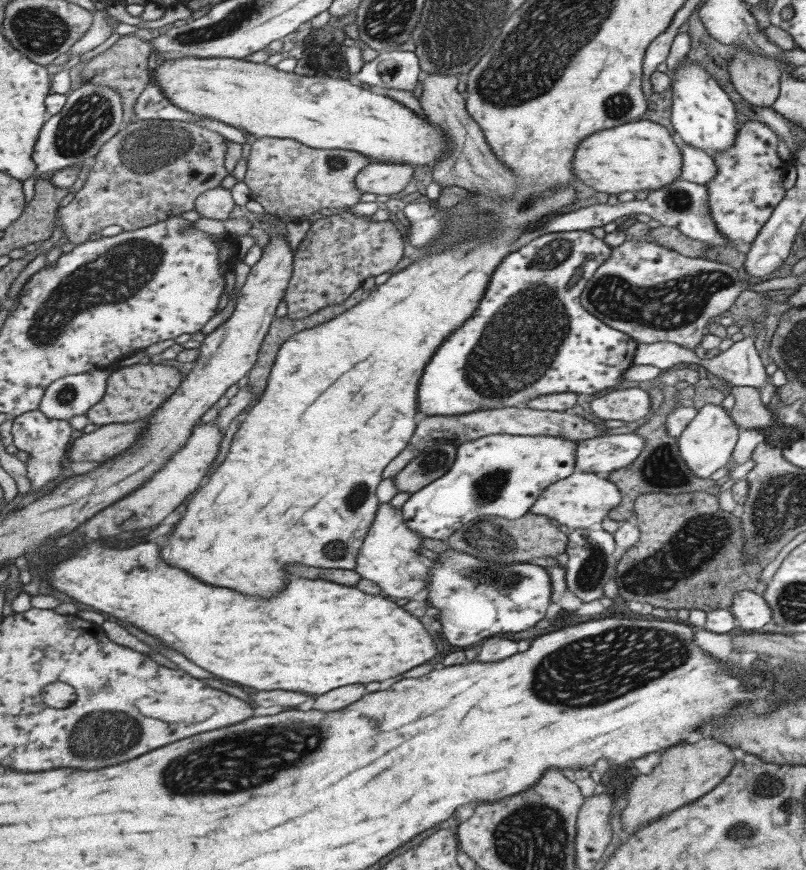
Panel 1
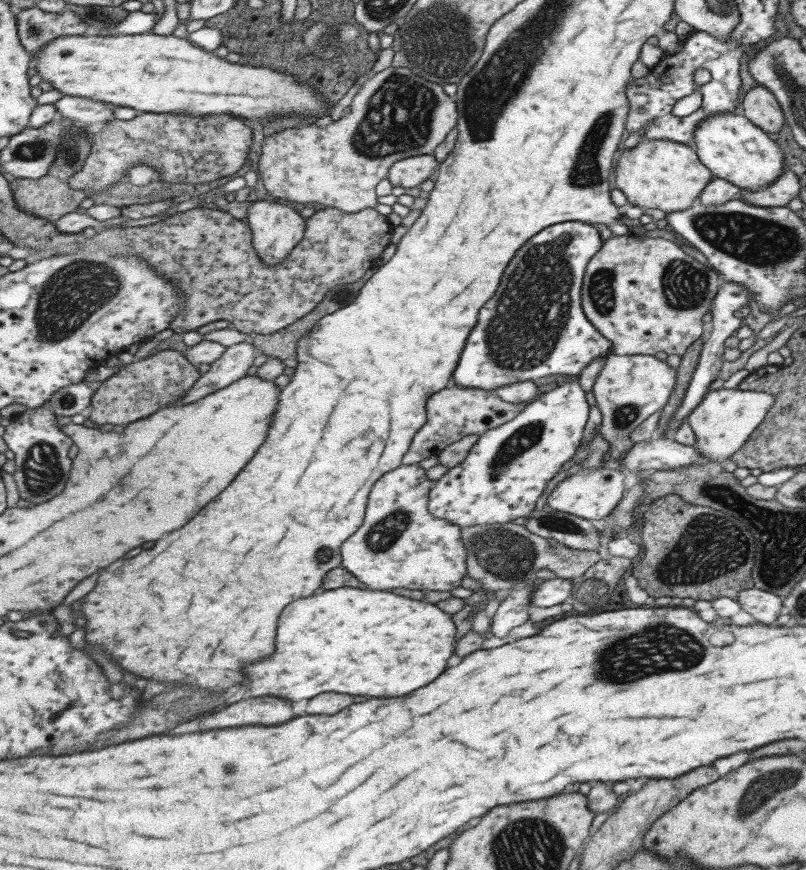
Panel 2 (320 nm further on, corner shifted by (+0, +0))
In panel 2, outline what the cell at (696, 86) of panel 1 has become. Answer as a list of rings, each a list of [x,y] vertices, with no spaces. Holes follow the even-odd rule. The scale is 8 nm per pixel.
[[[740,111],[720,112],[706,118],[696,126],[692,138],[691,147],[712,176],[726,180],[741,191],[759,191],[777,180],[784,171],[786,158],[779,145]]]

